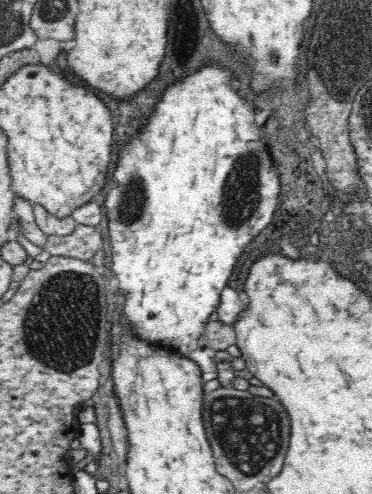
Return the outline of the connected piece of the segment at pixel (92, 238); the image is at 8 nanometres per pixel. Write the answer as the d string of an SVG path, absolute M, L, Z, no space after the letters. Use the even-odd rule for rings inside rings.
M77 224L69 235L48 235L43 247L52 256L73 257L91 261L103 248L103 237L96 226Z

